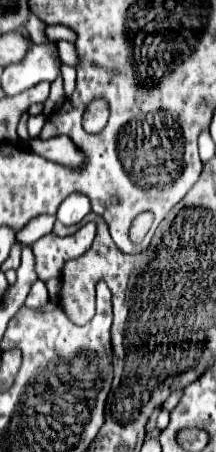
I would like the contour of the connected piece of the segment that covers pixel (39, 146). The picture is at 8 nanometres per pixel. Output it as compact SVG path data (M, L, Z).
M64 135L46 139L46 141L40 139L40 137L28 139L28 145L30 145L30 149L32 149L34 153L38 153L40 157L44 157L44 159L48 159L48 161L54 161L54 163L62 163L62 165L72 167L72 169L80 167L82 161L84 161L84 157L82 157L82 153L76 149L76 145L74 145L68 137L64 137Z

